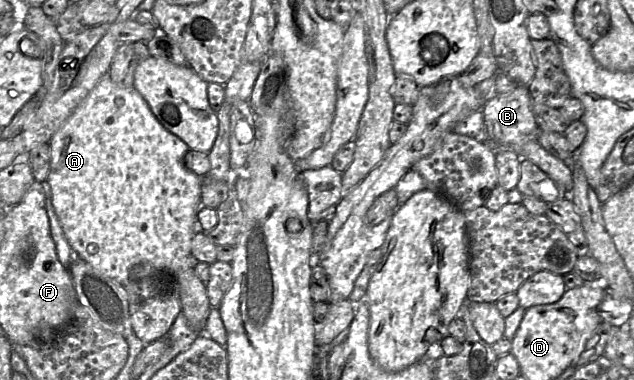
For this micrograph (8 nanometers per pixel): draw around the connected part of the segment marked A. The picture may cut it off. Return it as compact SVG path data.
M108 76L103 77L94 89L86 96L71 116L52 136L49 141L51 151L50 170L46 182L51 189L51 200L55 213L59 219L64 235L73 251L92 266L99 274L111 278L124 285L130 277L131 271L136 266L150 266L155 270L171 272L177 278L181 312L190 327L203 330L210 311L206 285L198 278L195 272L195 261L191 253L192 239L198 230L197 214L202 207L201 202L201 177L186 168L184 156L189 150L188 145L178 136L169 132L155 117L148 103L135 88L121 88Z

